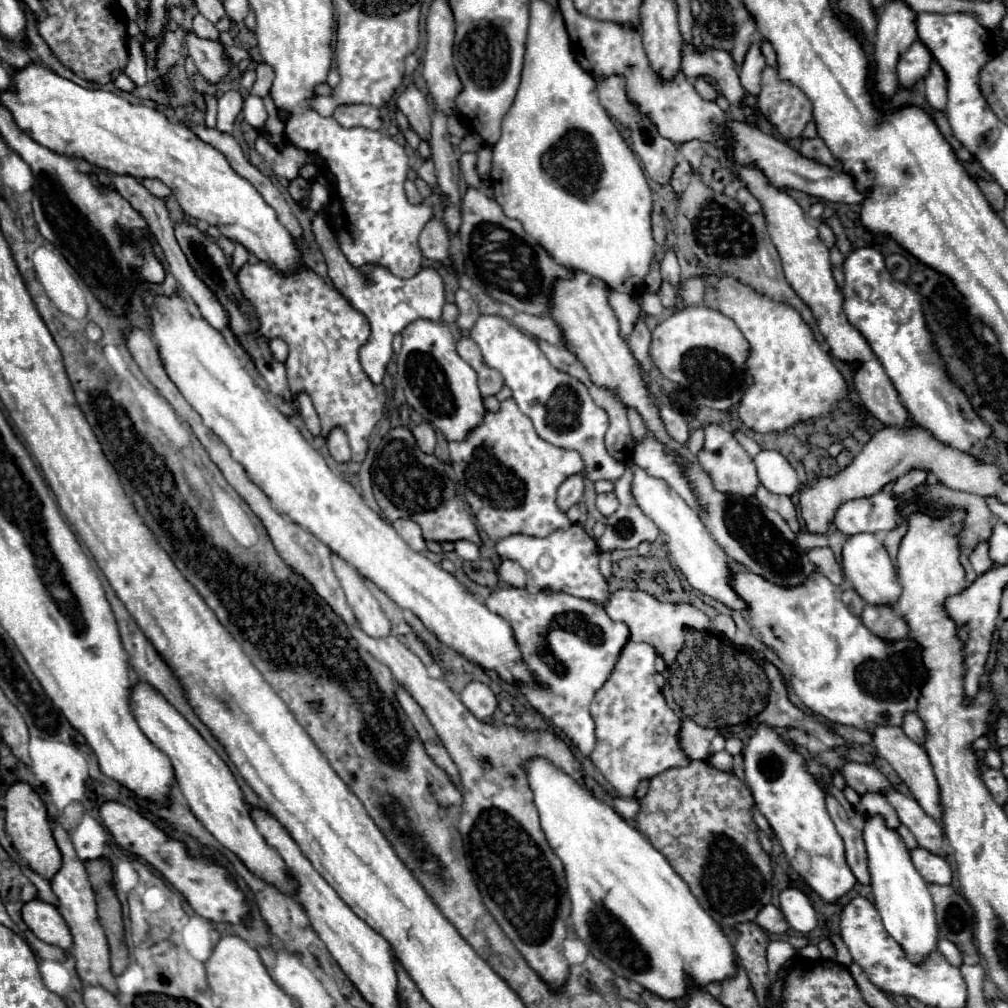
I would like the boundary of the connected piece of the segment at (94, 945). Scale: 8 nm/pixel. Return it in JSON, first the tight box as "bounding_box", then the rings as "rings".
{"bounding_box":[51,821,117,993],"rings":[[[57,821],[53,823],[53,837],[55,837],[55,843],[57,843],[61,855],[63,855],[63,867],[61,867],[61,869],[57,871],[57,875],[51,879],[51,887],[53,887],[53,893],[55,893],[57,899],[59,899],[57,909],[59,909],[59,913],[63,915],[63,919],[67,921],[69,931],[71,931],[71,935],[73,935],[71,955],[75,957],[75,963],[77,963],[77,975],[81,977],[83,983],[101,985],[101,987],[105,987],[107,991],[117,993],[115,977],[113,977],[111,971],[109,971],[109,947],[107,947],[107,939],[105,939],[103,927],[99,925],[99,919],[97,919],[95,893],[93,893],[93,889],[91,889],[91,883],[89,883],[89,877],[87,877],[85,865],[83,865],[83,861],[77,857],[69,833],[67,833],[67,831],[61,827],[61,823],[57,823]]]}

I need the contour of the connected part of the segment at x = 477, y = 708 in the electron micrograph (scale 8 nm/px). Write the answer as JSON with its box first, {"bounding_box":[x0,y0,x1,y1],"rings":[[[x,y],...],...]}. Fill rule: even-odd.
{"bounding_box":[461,681,497,721],"rings":[[[471,681],[461,691],[461,701],[477,719],[483,719],[483,721],[487,721],[497,709],[497,699],[493,691],[485,683],[479,683],[479,681]]]}

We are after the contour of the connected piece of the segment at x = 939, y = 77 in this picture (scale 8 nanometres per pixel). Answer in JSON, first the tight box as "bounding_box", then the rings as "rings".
{"bounding_box":[925,61,947,111],"rings":[[[935,61],[925,79],[925,99],[935,111],[945,111],[947,107],[947,77]]]}

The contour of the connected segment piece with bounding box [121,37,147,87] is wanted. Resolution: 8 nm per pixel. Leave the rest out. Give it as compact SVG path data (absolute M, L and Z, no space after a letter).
M131 37L129 63L121 73L125 73L137 87L147 83L147 63L145 63L145 55L141 51L141 43L139 43L137 37Z

